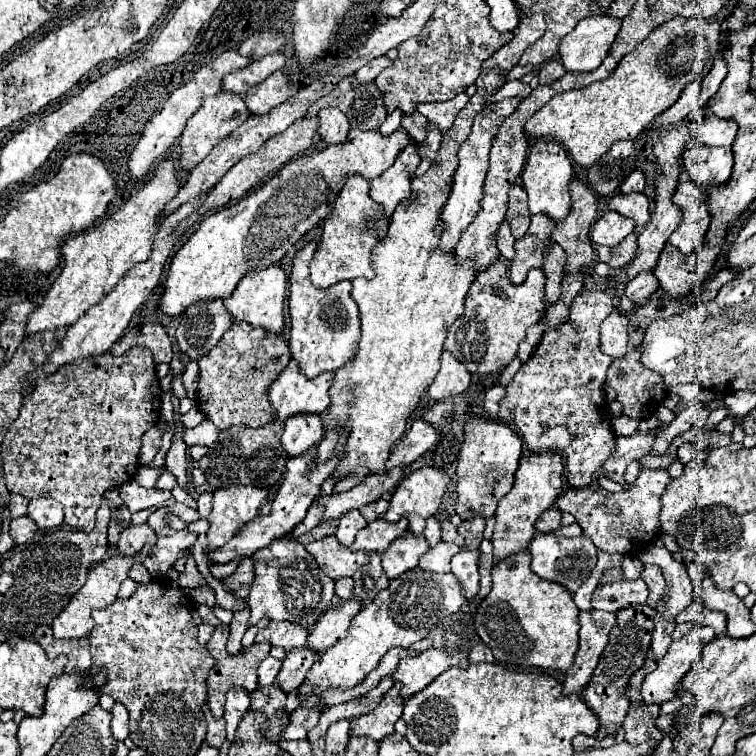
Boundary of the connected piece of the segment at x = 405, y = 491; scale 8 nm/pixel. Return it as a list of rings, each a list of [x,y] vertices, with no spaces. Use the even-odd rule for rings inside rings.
[[[421,468],[411,472],[393,492],[391,506],[385,512],[387,522],[397,522],[401,518],[409,520],[409,532],[421,534],[425,530],[427,518],[431,518],[445,494],[449,476],[437,468]]]

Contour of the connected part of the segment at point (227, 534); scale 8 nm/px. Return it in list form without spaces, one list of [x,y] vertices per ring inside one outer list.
[[[231,486],[213,494],[213,510],[209,514],[207,550],[223,546],[251,518],[259,516],[259,506],[267,498],[267,490],[255,486]]]

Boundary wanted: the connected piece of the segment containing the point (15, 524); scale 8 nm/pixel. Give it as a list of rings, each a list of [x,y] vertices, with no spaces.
[[[19,516],[19,518],[13,518],[13,520],[11,520],[11,530],[9,530],[9,534],[11,534],[11,538],[13,538],[17,544],[27,542],[35,532],[37,532],[37,526],[35,526],[35,522],[33,522],[29,516]]]

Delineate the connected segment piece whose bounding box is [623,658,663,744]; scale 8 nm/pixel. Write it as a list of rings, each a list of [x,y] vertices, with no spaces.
[[[647,658],[647,662],[629,680],[627,696],[631,706],[625,716],[623,728],[625,728],[625,740],[633,744],[641,744],[645,740],[659,742],[663,736],[661,730],[657,730],[655,726],[655,718],[659,716],[659,706],[647,706],[641,698],[641,684],[643,684],[643,678],[651,672],[651,668],[655,668],[655,660]]]

